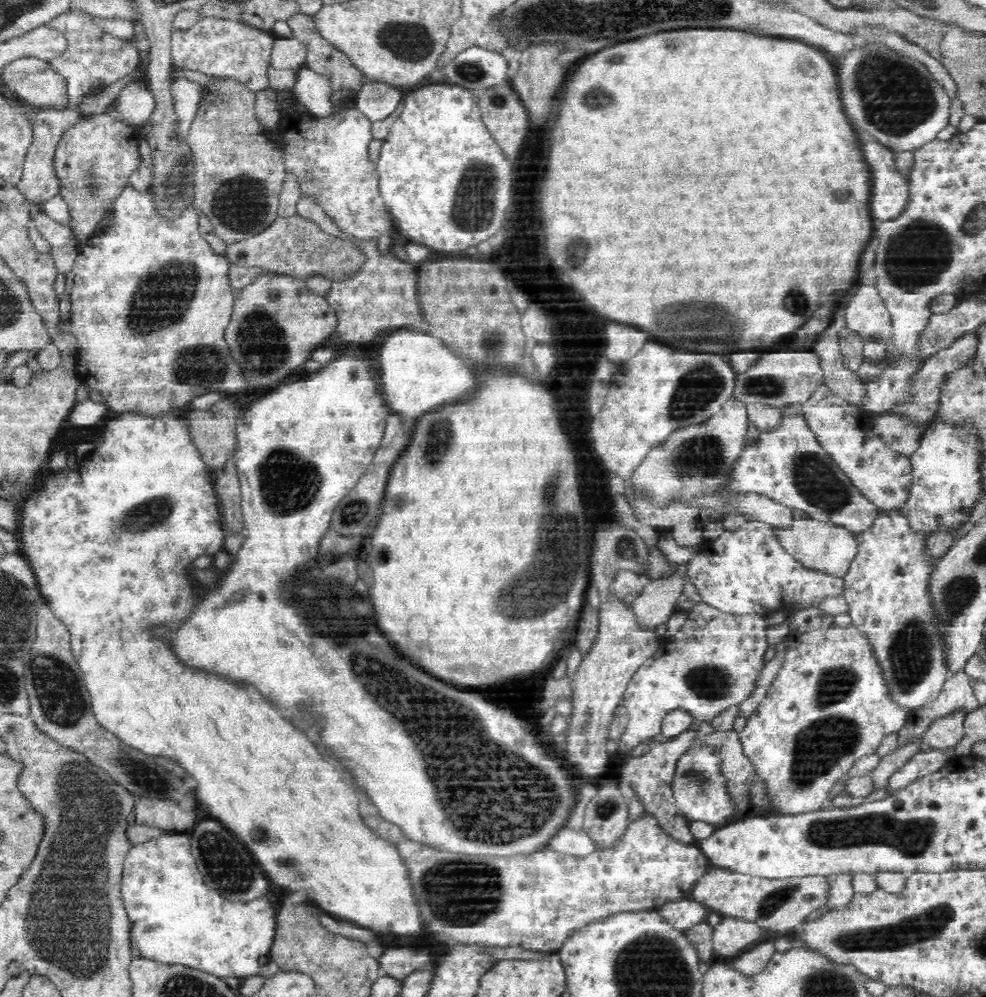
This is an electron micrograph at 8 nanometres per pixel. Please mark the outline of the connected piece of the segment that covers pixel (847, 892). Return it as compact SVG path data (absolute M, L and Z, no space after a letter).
M838 875L831 879L828 892L826 892L826 902L815 911L814 915L809 915L805 919L804 925L828 913L841 913L852 904L853 896L854 892L850 875Z

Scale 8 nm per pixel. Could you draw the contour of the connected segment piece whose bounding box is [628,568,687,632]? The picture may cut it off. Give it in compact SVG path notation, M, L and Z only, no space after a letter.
M677 568L669 577L651 581L641 595L628 604L641 632L655 632L660 624L668 621L686 583L686 576L682 578Z

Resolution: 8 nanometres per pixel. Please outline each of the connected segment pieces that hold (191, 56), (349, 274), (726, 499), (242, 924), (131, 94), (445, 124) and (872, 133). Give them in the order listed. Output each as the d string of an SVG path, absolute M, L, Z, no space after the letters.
M204 18L190 32L173 33L170 58L180 68L202 72L210 77L237 79L255 94L269 88L266 64L271 62L274 42L273 34L259 32L242 24Z
M298 215L278 217L260 234L228 244L226 257L232 264L258 267L263 272L288 275L306 282L313 276L320 276L332 283L355 277L368 260L364 249L359 248L354 240L326 233L314 221Z
M734 396L722 405L722 408L698 424L688 424L688 426L678 426L672 430L660 444L654 444L648 450L645 458L630 472L628 484L634 490L636 498L646 500L646 503L657 510L666 510L674 504L682 504L693 510L706 512L708 518L713 518L715 522L724 522L728 513L740 514L747 522L760 522L772 528L787 528L792 523L795 511L784 504L776 502L772 498L758 495L757 493L748 493L736 491L731 488L735 466L741 459L742 453L748 445L746 432L750 426L747 413L747 404L738 400Z
M164 832L146 842L131 844L124 861L121 897L128 917L128 941L136 959L198 968L220 979L233 976L243 980L256 975L260 956L269 954L277 933L276 912L268 898L260 897L242 904L204 886L191 852L190 837L186 833Z
M134 80L119 92L116 101L118 104L114 106L116 108L114 116L138 128L138 131L158 108L156 95L147 89L147 86L134 82Z
M437 83L431 86L426 86L418 91L414 91L407 95L404 100L404 108L402 113L398 116L398 120L394 121L391 126L388 136L383 140L382 149L380 152L380 158L377 162L377 169L380 173L379 191L384 202L388 205L392 216L395 218L396 230L402 233L402 236L406 236L409 242L414 242L426 245L433 251L440 252L460 252L468 246L476 246L483 240L493 240L498 237L498 232L504 229L506 221L506 210L511 206L512 200L512 166L513 163L508 161L502 151L494 142L494 139L488 133L486 125L482 123L480 118L480 111L478 108L477 94L464 90L457 85L448 83Z
M859 41L858 45L840 59L837 69L846 114L858 126L862 140L866 140L866 138L876 140L895 152L914 150L934 141L937 134L949 125L951 100L945 88L934 79L932 73L928 71L928 67L924 66L922 62L894 50L886 43Z

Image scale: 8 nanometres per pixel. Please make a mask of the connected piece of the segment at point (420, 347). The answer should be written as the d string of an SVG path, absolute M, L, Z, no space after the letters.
M402 327L386 332L376 356L370 360L376 360L375 376L382 401L392 414L401 415L409 422L432 408L465 396L476 386L476 379L464 358L457 357L436 337L413 328Z

